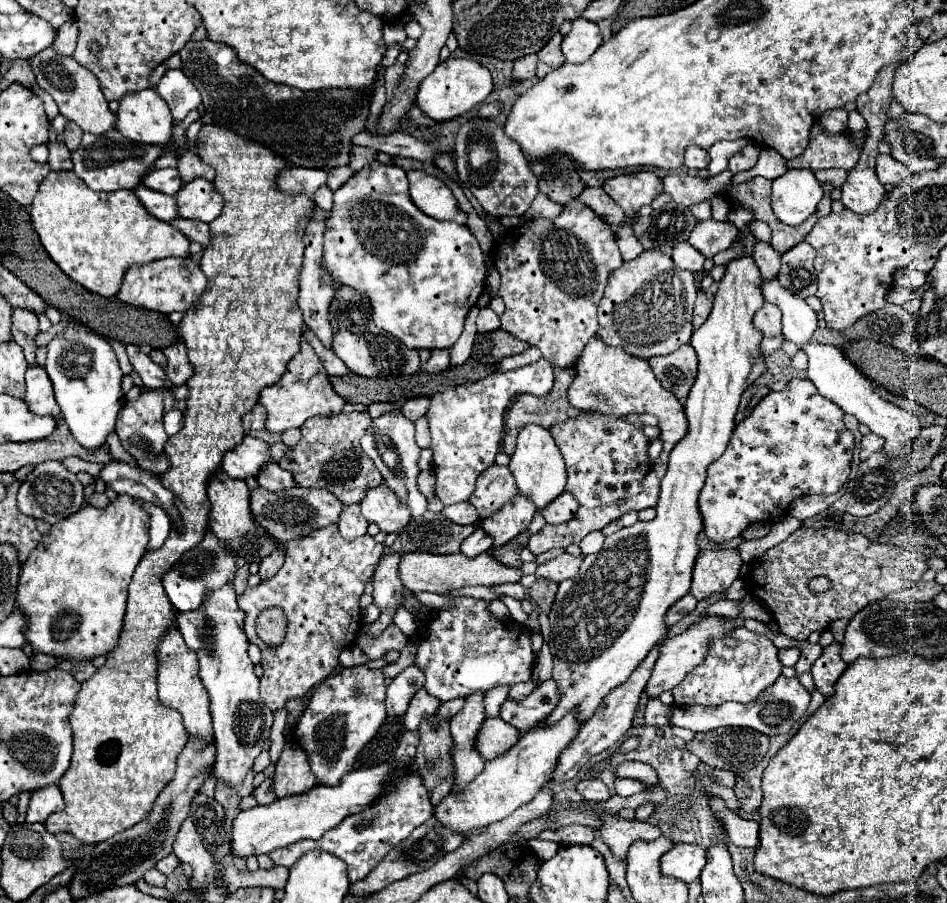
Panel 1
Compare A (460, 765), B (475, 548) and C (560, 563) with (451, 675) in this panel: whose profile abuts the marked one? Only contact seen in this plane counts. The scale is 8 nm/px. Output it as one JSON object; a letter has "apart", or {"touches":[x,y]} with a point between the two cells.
{"A":{"touches":[475,691]},"B":"apart","C":"apart"}

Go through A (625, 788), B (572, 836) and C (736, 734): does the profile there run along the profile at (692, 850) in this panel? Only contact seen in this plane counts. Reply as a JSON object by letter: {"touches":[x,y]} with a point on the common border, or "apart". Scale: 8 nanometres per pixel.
{"A":"apart","B":"apart","C":"apart"}

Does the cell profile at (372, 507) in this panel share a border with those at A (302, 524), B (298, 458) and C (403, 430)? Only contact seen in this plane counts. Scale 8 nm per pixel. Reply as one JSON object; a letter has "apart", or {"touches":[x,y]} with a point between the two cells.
{"A":"apart","B":{"touches":[368,490]},"C":{"touches":[398,498]}}

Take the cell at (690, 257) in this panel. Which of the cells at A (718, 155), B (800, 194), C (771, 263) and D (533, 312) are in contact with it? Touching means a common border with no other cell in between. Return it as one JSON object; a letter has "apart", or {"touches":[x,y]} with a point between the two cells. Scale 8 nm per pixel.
{"A":"apart","B":"apart","C":"apart","D":"apart"}

